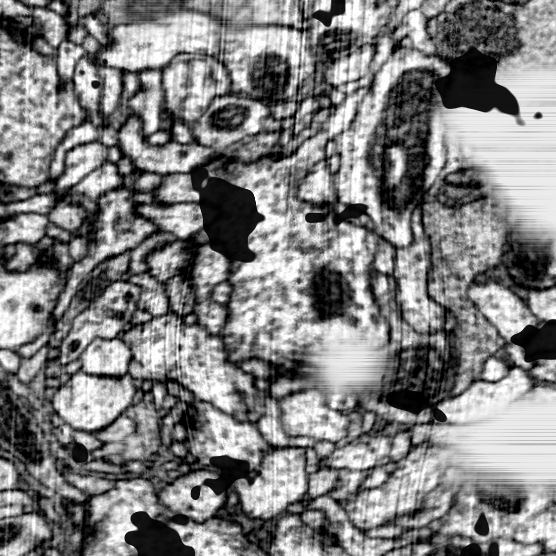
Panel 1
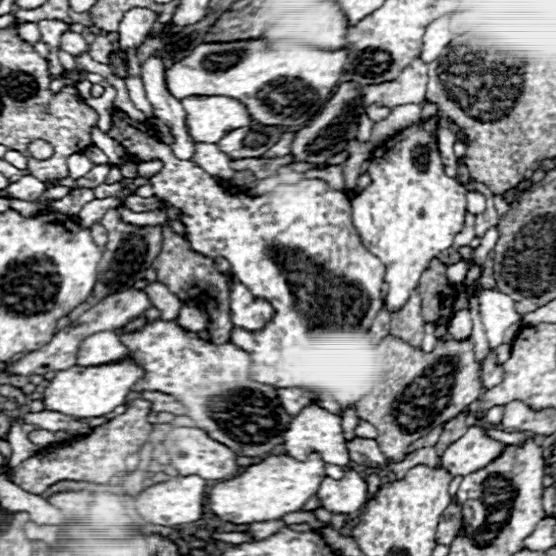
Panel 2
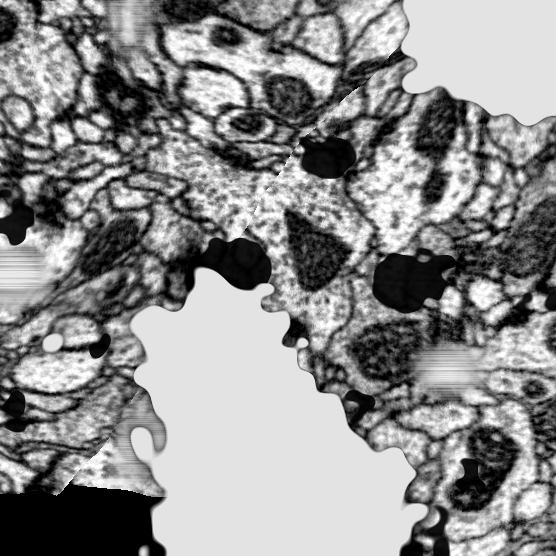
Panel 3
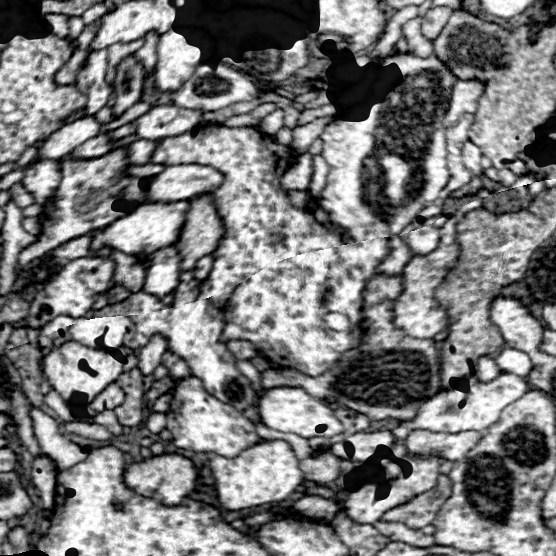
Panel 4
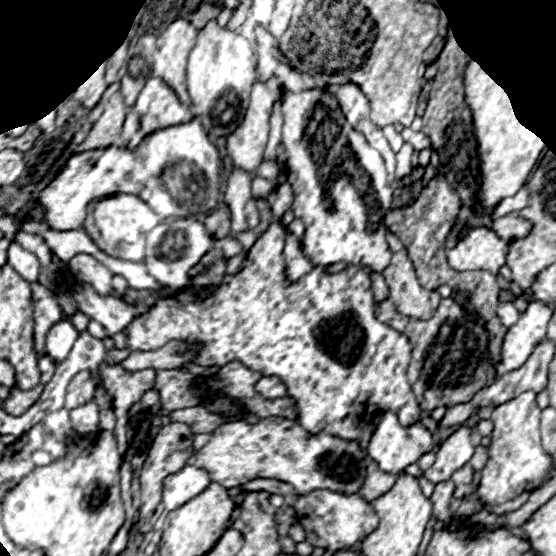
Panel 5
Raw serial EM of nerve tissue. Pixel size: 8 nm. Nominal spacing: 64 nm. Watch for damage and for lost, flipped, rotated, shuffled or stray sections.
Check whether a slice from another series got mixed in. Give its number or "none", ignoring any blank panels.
none

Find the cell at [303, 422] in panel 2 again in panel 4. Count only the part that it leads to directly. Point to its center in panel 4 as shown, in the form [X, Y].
[294, 412]

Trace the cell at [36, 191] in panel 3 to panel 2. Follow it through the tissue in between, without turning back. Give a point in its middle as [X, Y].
[56, 193]

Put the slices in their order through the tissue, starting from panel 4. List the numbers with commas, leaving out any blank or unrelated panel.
4, 1, 5, 3, 2

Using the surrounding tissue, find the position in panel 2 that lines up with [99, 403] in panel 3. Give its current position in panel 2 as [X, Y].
[127, 431]

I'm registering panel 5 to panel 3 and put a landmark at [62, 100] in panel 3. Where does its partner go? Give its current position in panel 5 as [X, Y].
[28, 324]

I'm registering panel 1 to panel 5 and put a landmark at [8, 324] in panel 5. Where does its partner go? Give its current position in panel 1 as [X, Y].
[41, 120]

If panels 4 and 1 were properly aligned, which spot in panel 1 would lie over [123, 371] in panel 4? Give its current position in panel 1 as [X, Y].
[133, 403]

